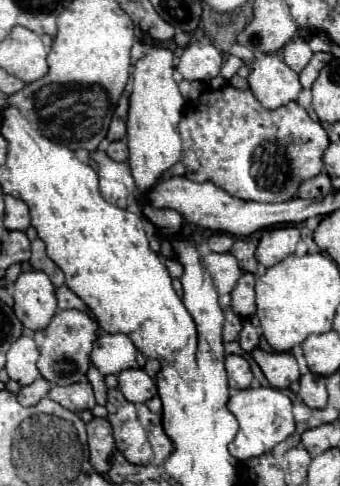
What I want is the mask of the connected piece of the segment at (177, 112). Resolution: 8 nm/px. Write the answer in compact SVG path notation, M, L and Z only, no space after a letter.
M148 48L146 56L140 58L132 74L132 94L129 98L126 140L130 148L130 170L136 180L136 188L144 194L160 176L170 170L180 160L182 140L178 134L178 122L183 116L185 100L174 82L172 50L168 48Z

